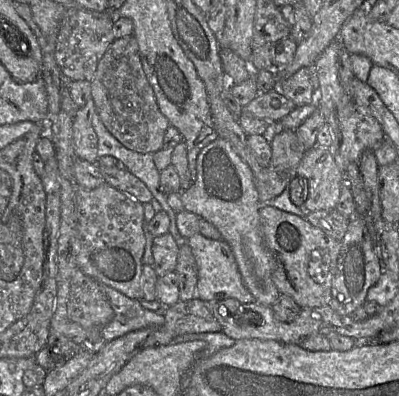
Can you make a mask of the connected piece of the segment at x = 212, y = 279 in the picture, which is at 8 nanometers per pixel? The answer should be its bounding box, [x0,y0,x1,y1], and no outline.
[186,232,255,303]

